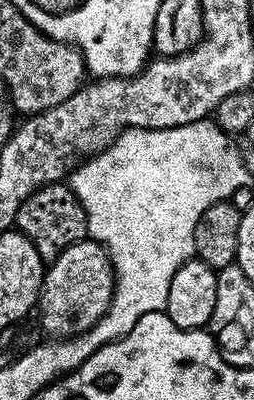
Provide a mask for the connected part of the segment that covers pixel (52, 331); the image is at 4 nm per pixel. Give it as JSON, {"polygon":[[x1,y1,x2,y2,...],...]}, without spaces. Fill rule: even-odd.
{"polygon":[[85,240,66,248,44,271,38,315,45,335,53,339,72,338,86,332,108,311,114,289,114,269,107,249,99,242]]}

